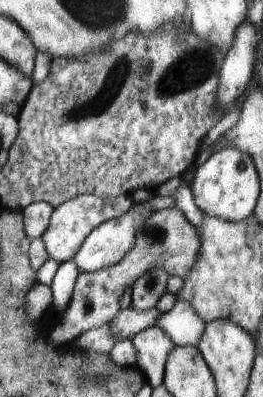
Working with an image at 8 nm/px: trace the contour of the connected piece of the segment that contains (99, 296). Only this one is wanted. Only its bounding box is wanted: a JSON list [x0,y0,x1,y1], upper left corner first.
[48,206,200,347]

